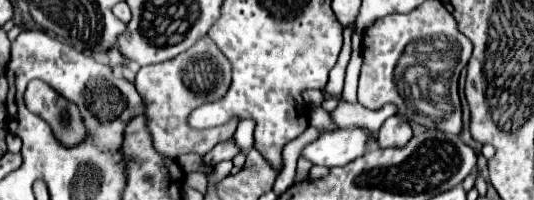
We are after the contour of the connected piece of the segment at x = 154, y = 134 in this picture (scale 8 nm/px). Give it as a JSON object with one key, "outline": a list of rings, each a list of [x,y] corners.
{"outline":[[[203,37],[199,43],[195,43],[191,49],[187,49],[183,55],[177,55],[175,59],[159,65],[147,65],[141,67],[135,79],[135,87],[139,95],[145,101],[143,115],[147,117],[147,129],[153,139],[153,147],[163,157],[179,157],[183,153],[197,153],[203,155],[211,147],[215,147],[219,141],[225,141],[231,137],[231,131],[235,131],[237,123],[229,123],[227,127],[207,129],[207,131],[195,131],[187,127],[187,115],[209,101],[219,99],[223,91],[227,91],[231,83],[231,65],[227,63],[225,55],[215,47],[215,43],[209,37]]]}

